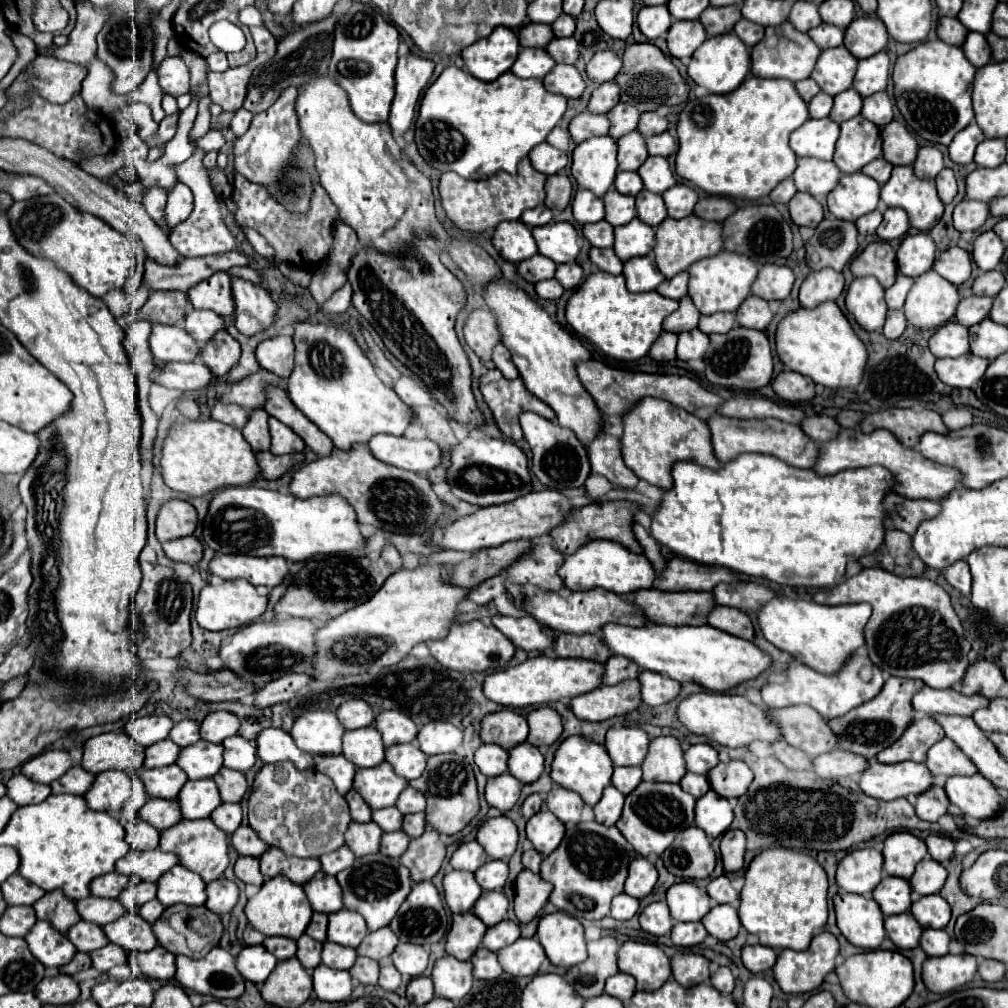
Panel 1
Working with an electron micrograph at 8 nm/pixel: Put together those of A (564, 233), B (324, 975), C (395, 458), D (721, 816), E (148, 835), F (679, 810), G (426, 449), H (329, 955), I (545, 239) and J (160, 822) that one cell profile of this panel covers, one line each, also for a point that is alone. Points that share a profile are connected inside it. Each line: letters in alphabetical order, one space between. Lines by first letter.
A I
B
C G
D
E
F
H
J

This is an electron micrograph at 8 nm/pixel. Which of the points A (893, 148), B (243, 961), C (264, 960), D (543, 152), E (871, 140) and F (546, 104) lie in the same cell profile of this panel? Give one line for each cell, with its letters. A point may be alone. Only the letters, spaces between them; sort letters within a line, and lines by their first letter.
A
B C
D
E
F

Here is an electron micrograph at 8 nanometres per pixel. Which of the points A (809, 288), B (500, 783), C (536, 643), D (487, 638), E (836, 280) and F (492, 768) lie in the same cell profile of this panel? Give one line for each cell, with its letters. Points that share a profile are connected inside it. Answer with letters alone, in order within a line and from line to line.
A E
B
C
D
F

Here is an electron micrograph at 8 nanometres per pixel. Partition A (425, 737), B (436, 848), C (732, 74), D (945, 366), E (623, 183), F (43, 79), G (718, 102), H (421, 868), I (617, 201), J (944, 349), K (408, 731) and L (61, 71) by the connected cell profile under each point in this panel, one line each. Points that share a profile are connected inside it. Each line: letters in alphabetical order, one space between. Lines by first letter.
A
B H
C
D
E
F L
G
I
J
K

